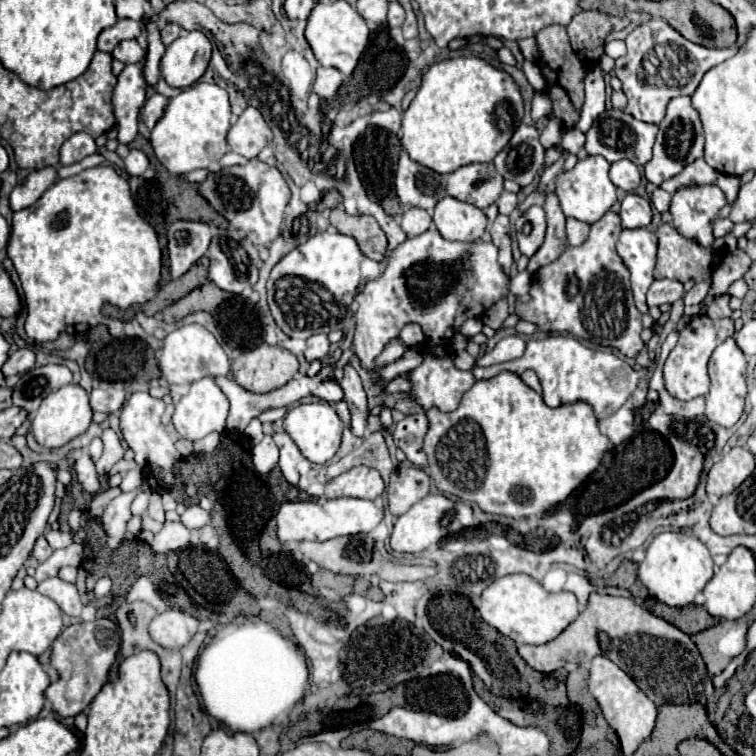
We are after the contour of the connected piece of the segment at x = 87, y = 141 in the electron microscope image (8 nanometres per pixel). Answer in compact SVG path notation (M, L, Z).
M76 132L62 144L60 164L68 166L68 164L74 164L74 162L80 162L80 160L84 160L86 156L90 156L94 152L96 152L94 138L88 136L86 132Z

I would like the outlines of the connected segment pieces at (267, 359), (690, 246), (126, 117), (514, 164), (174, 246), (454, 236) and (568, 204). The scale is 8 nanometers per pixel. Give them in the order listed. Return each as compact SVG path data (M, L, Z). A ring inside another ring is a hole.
M262 344L254 350L242 352L232 362L234 380L248 392L264 394L290 382L298 372L294 354L280 346Z
M660 224L658 236L658 262L654 278L672 278L686 282L694 278L700 282L704 274L712 272L720 262L720 252L704 248L676 232L670 224Z
M126 64L118 74L112 92L112 106L118 128L118 142L128 144L138 134L138 114L146 100L146 82L142 74L134 74L134 66Z
M520 124L506 148L496 154L496 170L518 186L532 184L544 164L544 148L538 138L540 132L534 126Z
M178 220L172 222L168 232L168 258L170 258L170 274L172 278L180 278L188 268L200 260L210 244L212 232L204 222Z
M446 196L436 204L432 222L442 234L442 238L462 242L480 240L488 224L482 210L472 208L472 204L464 204L452 196Z
M588 156L584 160L578 160L578 164L572 170L562 172L562 174L558 174L554 178L556 180L556 190L554 192L556 192L558 200L560 200L562 212L568 216L568 220L566 220L568 244L580 246L588 238L590 224L600 220L612 208L612 204L618 200L616 186L612 184L612 180L608 176L608 170L610 170L610 162L606 158ZM580 220L584 220L584 222L580 222Z

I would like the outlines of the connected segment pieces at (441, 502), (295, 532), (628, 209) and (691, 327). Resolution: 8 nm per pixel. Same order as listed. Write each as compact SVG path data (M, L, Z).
M428 494L426 498L422 498L420 502L416 502L406 514L398 516L394 522L394 530L390 536L390 548L394 552L422 552L432 544L438 544L444 536L448 534L456 534L464 528L470 528L474 524L474 516L472 516L472 508L464 502L452 502L450 498L442 496L442 494Z
M336 498L336 500L318 500L284 502L275 514L277 522L277 536L280 542L302 542L302 540L332 540L338 536L352 536L352 534L368 534L372 532L380 520L384 518L384 510L376 506L372 500L360 498Z
M626 194L620 208L622 228L642 228L648 226L652 220L652 206L648 200L636 194Z
M704 314L690 320L690 324L680 332L678 344L670 352L666 364L664 364L664 384L670 396L678 400L692 400L696 396L706 396L710 390L710 378L706 364L710 360L710 354L718 344L722 344L726 338L734 334L734 320L732 318L720 318L712 320Z

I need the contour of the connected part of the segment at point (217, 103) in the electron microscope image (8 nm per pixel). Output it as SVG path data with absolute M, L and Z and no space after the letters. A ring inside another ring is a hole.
M196 82L182 90L178 96L170 98L164 116L156 122L150 144L160 164L172 174L184 174L198 168L212 168L228 152L226 134L230 130L230 104L228 94L218 84Z

